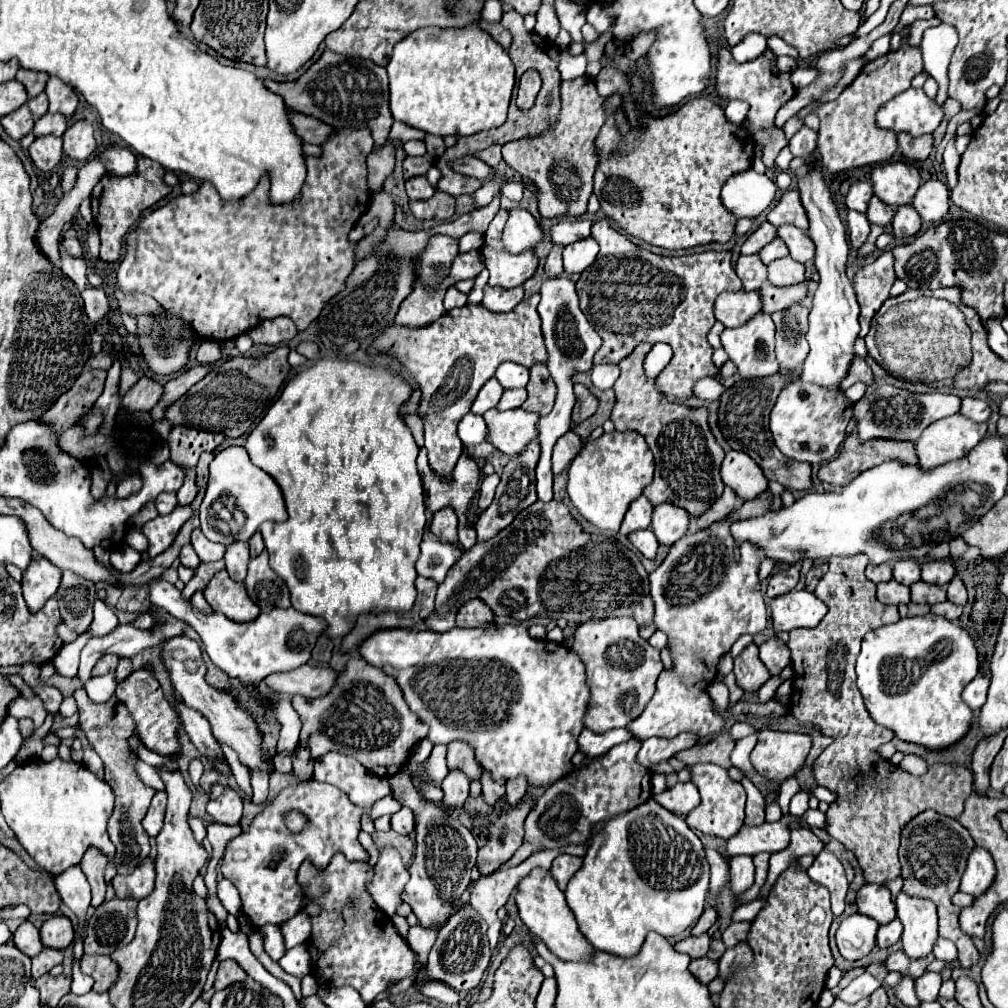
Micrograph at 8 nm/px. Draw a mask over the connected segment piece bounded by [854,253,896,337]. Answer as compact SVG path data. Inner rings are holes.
M882 253L874 263L864 265L854 277L854 291L860 305L860 337L866 337L870 321L882 303L888 299L888 291L896 281L892 253Z

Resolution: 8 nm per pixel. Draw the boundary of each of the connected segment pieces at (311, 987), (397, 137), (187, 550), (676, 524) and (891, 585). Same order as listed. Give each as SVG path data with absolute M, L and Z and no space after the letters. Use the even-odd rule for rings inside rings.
M312 974L306 975L301 980L301 991L303 997L308 997L316 994L318 988L318 983Z
M398 121L392 125L392 131L390 131L390 139L392 141L408 141L410 137L416 137L418 141L424 141L424 137L426 137L426 133L424 131L418 131L418 129L412 129L412 127L408 127L408 125L400 125Z
M184 545L184 547L182 547L182 551L180 551L180 563L182 563L184 567L190 567L190 569L196 569L196 567L200 565L198 555L196 555L196 551L192 549L192 545Z
M660 503L654 507L652 531L660 545L674 545L688 531L688 523L688 513L680 507L674 507L672 503Z
M886 581L878 583L878 601L884 605L900 605L900 603L910 603L910 589L898 581Z

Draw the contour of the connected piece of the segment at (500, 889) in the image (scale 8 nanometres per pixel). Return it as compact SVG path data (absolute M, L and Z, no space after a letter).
M586 841L586 843L582 843L582 845L552 849L552 851L538 851L538 853L534 853L530 859L526 859L522 865L518 865L518 867L508 867L508 869L502 867L502 869L498 869L494 875L480 877L480 879L474 883L474 887L472 887L472 891L470 891L470 905L472 905L472 907L482 915L482 919L488 923L488 939L490 939L490 947L492 947L492 949L496 949L496 945L498 945L498 941L500 941L500 931L502 931L502 923L500 923L500 919L498 919L496 913L498 913L500 907L504 907L504 903L508 901L508 897L510 897L512 889L518 885L518 881L520 881L522 877L526 877L526 873L530 873L532 867L550 869L552 861L554 861L558 855L562 855L562 853L570 853L570 855L584 857L588 845L590 845L590 841Z

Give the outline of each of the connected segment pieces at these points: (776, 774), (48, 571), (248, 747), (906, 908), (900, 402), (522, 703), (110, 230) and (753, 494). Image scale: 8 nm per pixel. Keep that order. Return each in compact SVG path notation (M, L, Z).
M762 729L758 731L758 743L750 753L750 761L758 775L782 783L802 769L810 745L808 735Z
M40 557L30 563L22 577L22 593L30 613L40 611L40 607L58 591L60 569L54 567L48 559Z
M172 637L166 639L162 643L162 661L164 661L164 669L170 675L170 681L176 689L176 693L180 695L180 699L188 705L198 709L210 723L212 733L216 739L220 739L222 743L230 745L240 761L250 767L250 769L272 769L272 761L264 761L260 757L260 743L262 743L262 733L258 731L256 723L250 719L250 715L246 711L242 711L242 707L238 707L238 703L234 701L234 697L230 693L222 693L216 687L208 685L204 675L206 675L206 663L202 659L202 651L200 645L188 637Z
M904 891L896 897L896 913L904 925L902 947L912 959L926 957L938 939L938 917L936 907L928 899L910 897Z
M880 385L874 389L870 395L862 397L860 401L854 403L854 413L852 417L856 419L856 435L860 443L866 443L870 439L894 439L894 441L916 441L922 431L942 419L958 413L960 409L960 397L952 393L910 393L906 389L898 389L894 385Z
M492 625L488 629L458 629L454 627L452 631L446 633L434 633L434 631L414 631L414 629L382 629L376 631L374 635L368 635L362 645L358 645L358 653L362 655L362 659L374 667L382 667L386 675L394 677L404 693L404 699L408 703L408 707L430 727L428 739L432 743L450 743L456 739L466 741L468 745L474 747L476 751L476 761L488 769L492 773L494 779L512 779L518 775L526 775L528 785L530 787L544 787L550 785L558 779L562 779L566 773L572 771L572 755L578 751L576 739L580 735L580 731L584 729L582 725L582 715L586 711L588 699L590 699L590 691L586 687L586 673L584 673L584 665L578 659L578 655L574 655L568 647L560 645L560 643L552 643L548 639L532 639L528 635L526 625Z
M138 157L138 169L134 175L128 175L128 177L104 175L100 183L94 187L90 199L92 199L94 223L100 231L100 241L102 241L102 249L100 249L102 261L118 261L122 251L122 241L126 233L134 227L142 211L156 205L160 199L164 199L172 191L172 187L168 187L162 181L162 177L164 177L164 169L158 163Z
M730 451L726 453L722 467L720 467L720 475L726 487L730 487L742 501L752 501L756 499L760 493L764 493L768 489L768 479L762 475L762 469L754 463L754 459L750 459L746 453L742 451Z

